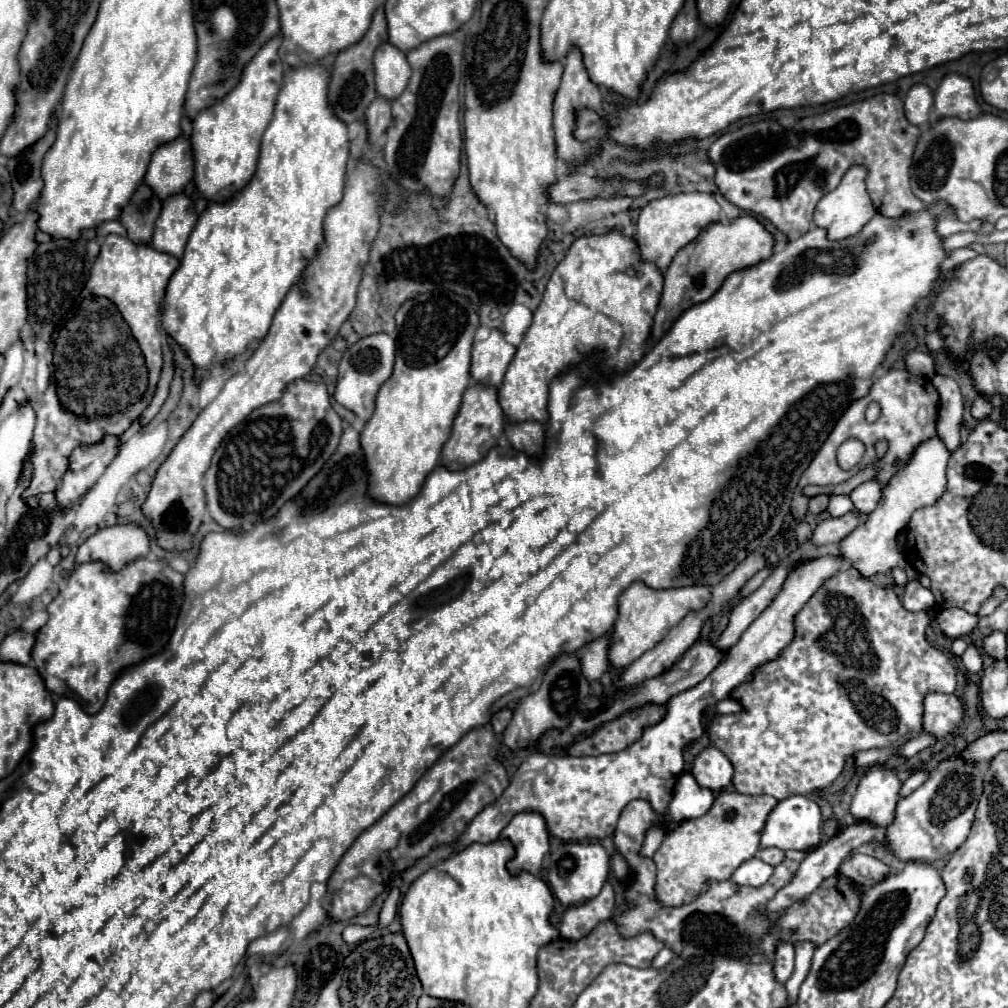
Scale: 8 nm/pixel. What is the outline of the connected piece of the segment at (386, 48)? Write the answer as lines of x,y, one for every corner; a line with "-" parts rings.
385,42
375,50
373,64
375,64
377,94
395,100
405,90
411,76
411,68
405,58
405,52

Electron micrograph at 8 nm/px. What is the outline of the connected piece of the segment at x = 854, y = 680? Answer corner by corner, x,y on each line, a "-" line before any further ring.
847,568
841,570
839,574
831,576
829,580
825,580
825,584
809,598
809,602
805,604
805,608
801,608
801,612
795,616
795,638
789,642
789,646
785,646
785,650
775,658
765,662
763,666
759,666
751,680
747,680
745,684
737,686
731,692
731,698
737,700
741,704
741,712
737,714
715,714
705,732
711,740
711,744
715,748
719,748
729,762
733,764
733,786
737,792
741,794
767,794
773,796
777,800
783,800
791,794
807,794
813,790
821,790
825,786
829,786
845,768
847,760
855,756
855,752
859,750
871,750
871,748
883,748
883,746
901,746
907,740
915,738
921,734
921,722
923,722
923,698
929,692
947,692
953,694
955,692
955,666
949,662
949,658
933,648
927,638
925,638
925,628
931,624
931,620
935,618
935,610
921,610
921,612
909,612
903,608
901,600
897,598
897,594
893,592
893,588
883,588
877,586
871,578
861,576
855,568

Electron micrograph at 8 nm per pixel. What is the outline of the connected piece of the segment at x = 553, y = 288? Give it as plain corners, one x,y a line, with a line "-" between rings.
611,230
601,236
579,236
571,248
567,250
565,258
553,270
545,294
541,298
539,308
533,314
533,322
525,332
517,352
507,368
503,384
499,386
499,404
509,420
537,420
547,422
547,392
549,382
561,374
565,368
579,364
585,354
599,352
597,358
601,360
601,370
617,370
623,372
637,364
651,346
651,326
653,316
657,312
657,304
663,290
663,272
651,264
643,262
639,256
637,242
631,236
625,236
619,230

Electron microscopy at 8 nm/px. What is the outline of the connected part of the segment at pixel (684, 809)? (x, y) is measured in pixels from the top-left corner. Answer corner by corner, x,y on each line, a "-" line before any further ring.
681,774
673,798
669,802
667,812
663,814
663,822
683,822
689,818
703,816
713,804
713,792
707,788
701,788
691,774

